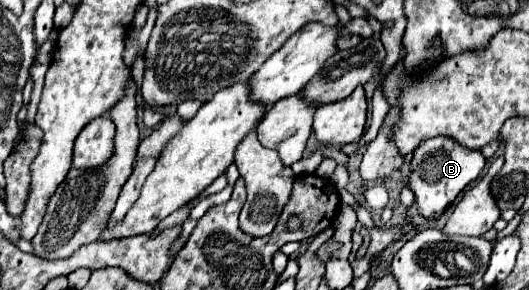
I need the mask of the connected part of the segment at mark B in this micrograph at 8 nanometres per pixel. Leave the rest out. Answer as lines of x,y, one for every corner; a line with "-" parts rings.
433,137
423,141
413,151
413,159
409,163
409,189
415,195
419,215
425,219
437,219
455,201
455,197
481,175
483,167
485,157
481,151
465,149
449,137

